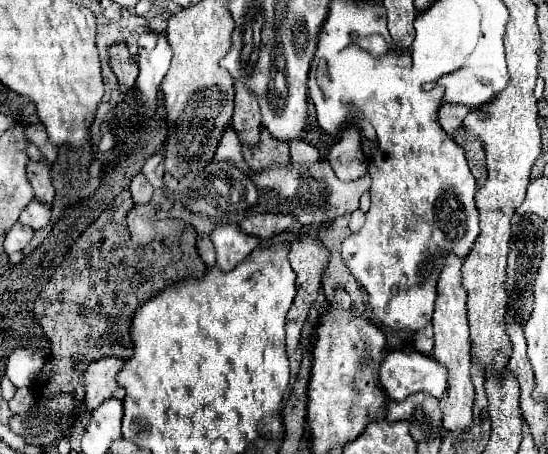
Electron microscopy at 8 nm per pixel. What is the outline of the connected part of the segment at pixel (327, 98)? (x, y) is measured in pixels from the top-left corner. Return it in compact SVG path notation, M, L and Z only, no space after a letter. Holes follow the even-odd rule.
M355 42L349 44L349 48L345 48L345 52L339 52L337 56L331 56L331 58L319 58L317 56L319 48L317 48L312 60L310 74L309 74L309 98L315 106L316 118L323 130L337 136L341 131L341 128L348 123L348 121L354 121L354 114L357 110L361 110L361 114L365 114L369 118L369 122L373 124L375 132L377 132L377 140L379 140L379 154L375 156L375 160L371 162L371 208L367 212L367 220L363 224L363 228L355 234L351 234L349 238L345 238L343 242L343 248L341 248L341 254L343 254L343 260L347 262L351 274L359 280L359 284L369 292L369 304L373 308L373 316L393 328L393 330L423 330L429 322L431 322L431 316L433 316L433 302L435 302L435 286L437 286L437 278L445 266L445 258L443 258L443 250L451 250L453 254L457 254L459 258L465 258L469 252L471 252L471 246L479 234L479 212L477 212L477 206L475 206L475 190L477 190L477 184L475 184L475 178L467 166L467 160L465 160L465 152L461 146L455 144L455 140L439 126L437 122L437 110L441 106L441 98L443 98L443 86L435 86L438 80L435 82L417 82L417 80L411 80L411 68L412 58L408 51L403 52L387 52L383 58L373 58L369 52L365 52L363 48L359 48ZM333 65L333 72L329 74L328 68Z

